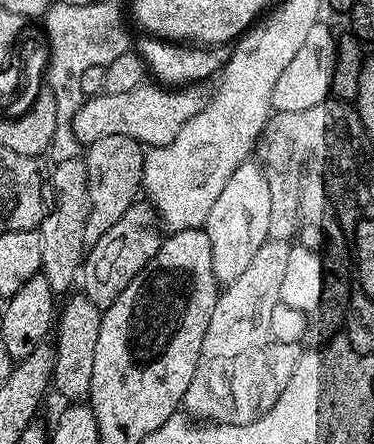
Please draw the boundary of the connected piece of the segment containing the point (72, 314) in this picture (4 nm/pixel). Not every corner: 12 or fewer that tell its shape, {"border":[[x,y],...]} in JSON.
{"border":[[65,297],[54,323],[51,385],[87,399],[94,380],[101,307]]}

